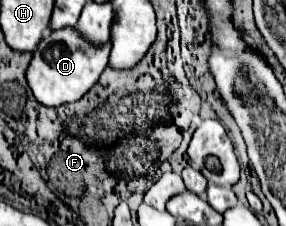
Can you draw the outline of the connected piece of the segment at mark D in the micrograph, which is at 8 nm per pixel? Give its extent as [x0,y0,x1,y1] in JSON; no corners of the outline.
[27,30,111,106]

